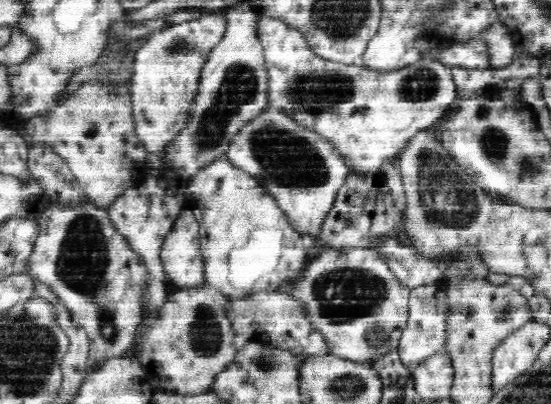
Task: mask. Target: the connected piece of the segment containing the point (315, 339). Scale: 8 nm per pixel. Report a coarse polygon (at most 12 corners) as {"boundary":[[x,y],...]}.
{"boundary":[[287,292],[226,297],[239,341],[328,351],[305,306]]}

